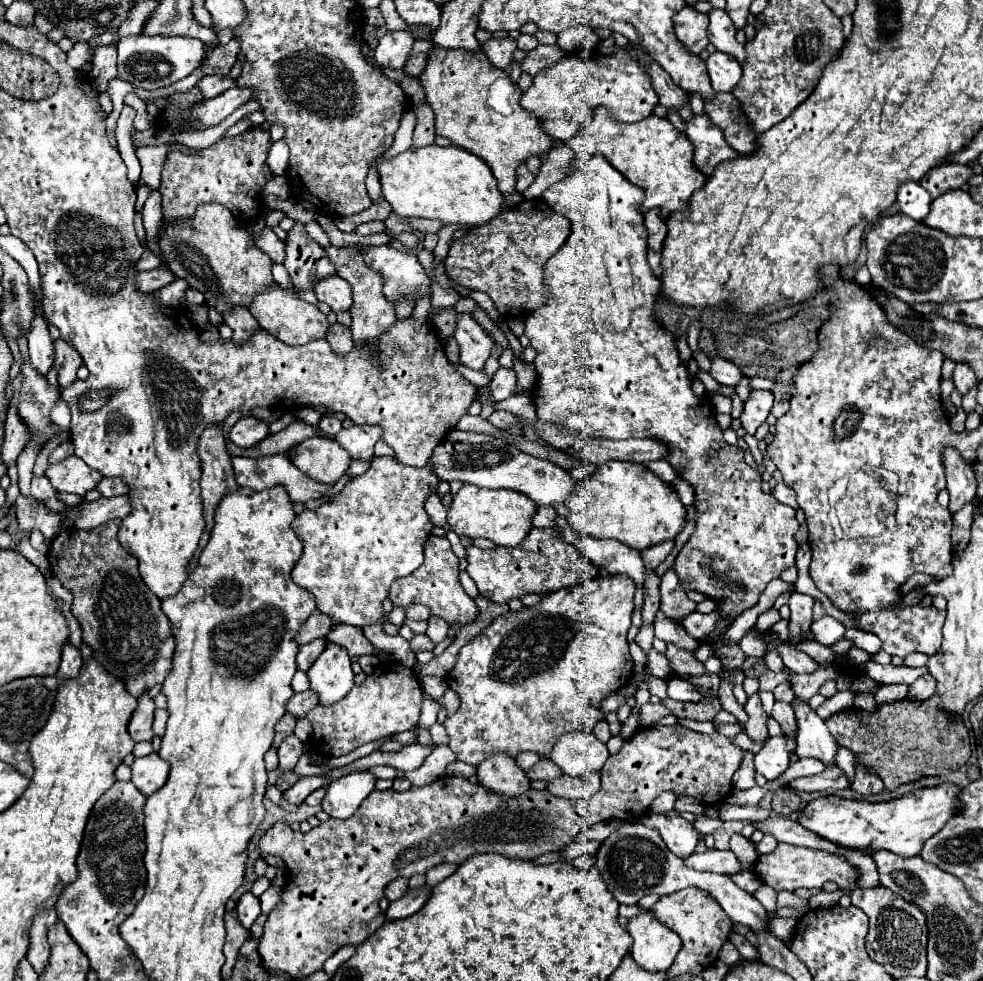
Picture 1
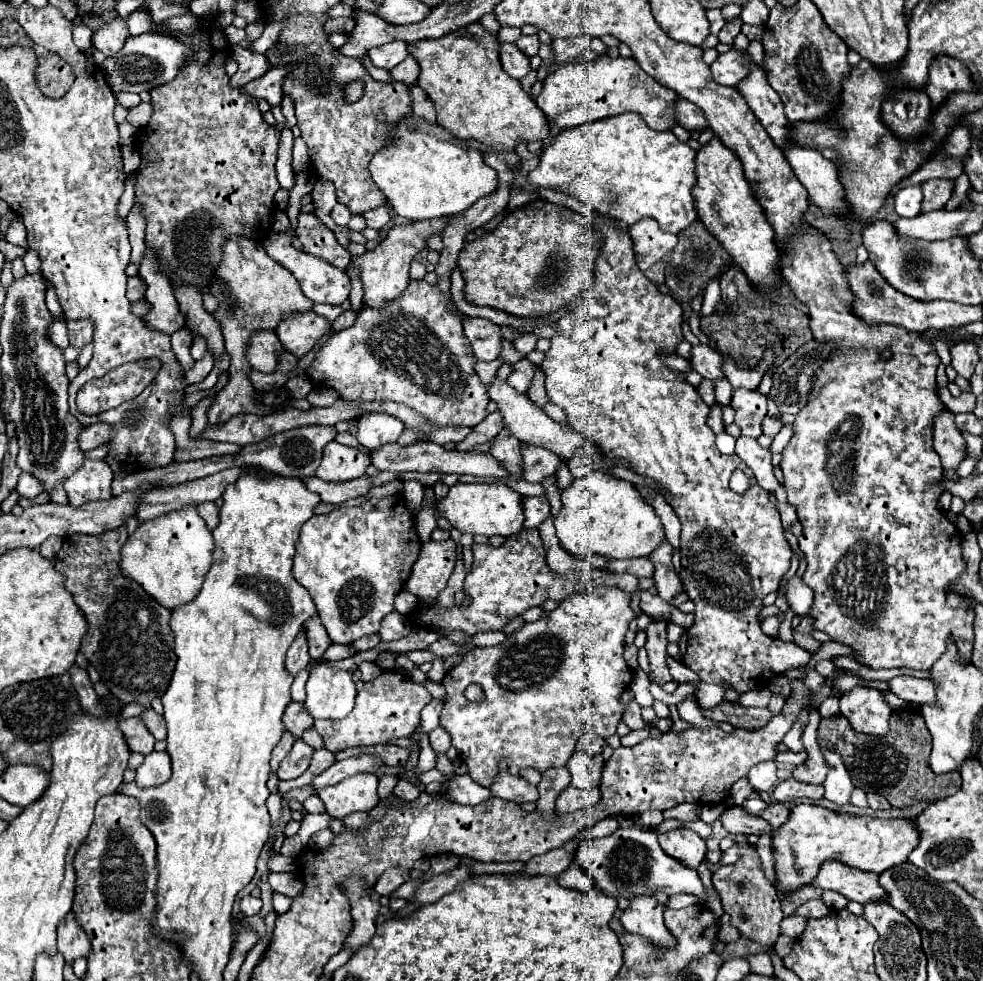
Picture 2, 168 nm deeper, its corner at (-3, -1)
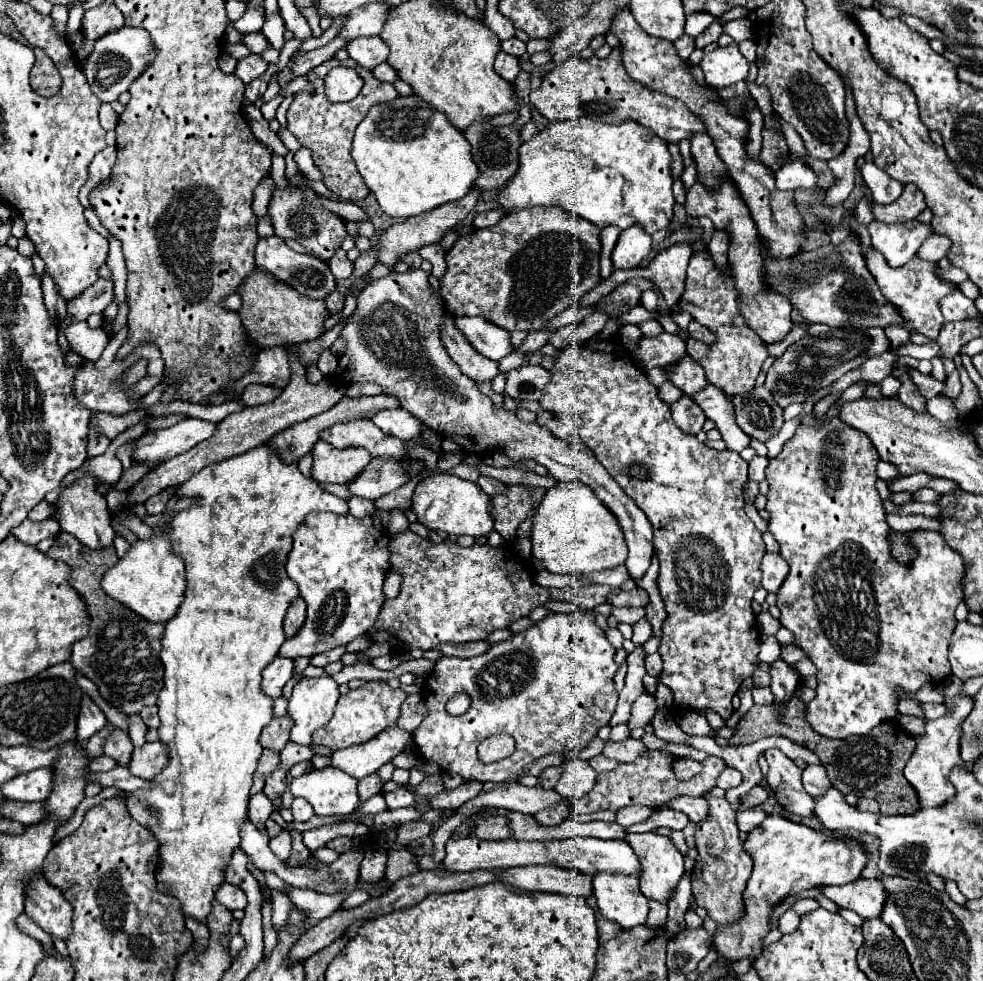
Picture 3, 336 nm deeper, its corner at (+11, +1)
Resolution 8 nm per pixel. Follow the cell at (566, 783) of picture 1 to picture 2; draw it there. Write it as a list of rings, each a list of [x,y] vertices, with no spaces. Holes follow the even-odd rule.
[[[568,787],[568,789],[564,789],[564,793],[558,795],[558,799],[556,799],[556,811],[558,811],[558,815],[576,813],[580,809],[596,805],[598,801],[600,801],[600,791],[598,789],[584,791],[584,789]]]

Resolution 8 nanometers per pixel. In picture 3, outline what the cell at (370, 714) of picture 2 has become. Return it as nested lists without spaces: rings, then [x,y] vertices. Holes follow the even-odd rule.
[[[368,681],[368,683],[360,685],[358,689],[350,689],[350,693],[346,693],[338,699],[338,705],[334,709],[334,717],[330,719],[330,723],[326,723],[318,731],[314,731],[312,743],[326,745],[334,751],[350,747],[350,745],[366,743],[398,723],[400,707],[406,701],[406,697],[408,695],[402,689],[392,689],[384,681]]]

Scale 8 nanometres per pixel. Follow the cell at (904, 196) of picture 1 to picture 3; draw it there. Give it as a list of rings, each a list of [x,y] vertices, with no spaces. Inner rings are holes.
[[[864,163],[862,177],[864,177],[864,181],[866,181],[866,185],[868,185],[874,201],[880,203],[880,205],[894,203],[902,195],[902,191],[904,191],[904,185],[902,183],[898,183],[890,175],[886,175],[874,163]]]

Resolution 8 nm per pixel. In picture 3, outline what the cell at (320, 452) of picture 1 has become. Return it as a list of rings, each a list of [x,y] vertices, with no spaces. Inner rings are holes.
[[[320,439],[312,449],[312,477],[320,483],[350,483],[366,463],[370,463],[370,455],[362,447],[338,451]]]

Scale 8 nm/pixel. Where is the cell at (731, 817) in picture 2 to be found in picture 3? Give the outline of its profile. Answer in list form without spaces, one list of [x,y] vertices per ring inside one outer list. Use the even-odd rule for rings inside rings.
[[[684,795],[680,799],[672,799],[668,805],[674,807],[676,811],[686,813],[690,817],[690,821],[694,821],[694,823],[700,823],[700,821],[708,819],[708,815],[710,815],[710,807],[708,807],[708,803],[706,803],[704,797],[694,799],[694,797],[686,797]]]

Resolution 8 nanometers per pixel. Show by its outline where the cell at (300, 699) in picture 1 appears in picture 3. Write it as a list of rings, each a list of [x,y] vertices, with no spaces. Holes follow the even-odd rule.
[[[284,715],[284,717],[272,717],[272,721],[262,729],[262,735],[260,735],[260,743],[268,749],[274,749],[274,751],[282,751],[284,745],[288,743],[290,739],[290,729],[292,729],[292,719],[290,715]]]

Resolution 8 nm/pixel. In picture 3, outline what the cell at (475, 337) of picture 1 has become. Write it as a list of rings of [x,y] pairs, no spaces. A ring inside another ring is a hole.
[[[454,317],[456,329],[470,341],[470,345],[484,357],[500,361],[512,353],[510,333],[484,317]]]

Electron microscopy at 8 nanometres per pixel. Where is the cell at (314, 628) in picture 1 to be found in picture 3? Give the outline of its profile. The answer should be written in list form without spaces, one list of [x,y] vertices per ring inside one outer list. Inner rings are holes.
[[[276,655],[274,661],[262,671],[262,689],[266,695],[270,695],[272,699],[282,695],[282,687],[286,685],[286,681],[292,677],[294,673],[294,659]]]

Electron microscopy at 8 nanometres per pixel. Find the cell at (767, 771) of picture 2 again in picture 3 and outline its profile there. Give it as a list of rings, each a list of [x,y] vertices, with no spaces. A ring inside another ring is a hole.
[[[728,767],[726,771],[722,771],[722,775],[718,777],[718,787],[722,787],[722,789],[730,789],[730,787],[738,787],[742,783],[742,773],[740,771],[736,771],[736,769],[732,769],[732,767]]]

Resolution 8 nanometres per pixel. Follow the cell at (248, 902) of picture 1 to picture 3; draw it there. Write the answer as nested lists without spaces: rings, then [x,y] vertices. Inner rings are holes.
[[[222,883],[222,887],[216,891],[216,901],[222,903],[224,907],[228,907],[230,911],[234,909],[244,909],[246,907],[246,895],[242,889],[230,885],[230,883]]]

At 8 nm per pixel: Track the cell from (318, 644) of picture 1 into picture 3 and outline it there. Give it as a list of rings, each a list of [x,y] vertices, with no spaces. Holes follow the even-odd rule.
[[[298,597],[298,599],[290,605],[290,609],[288,609],[288,613],[286,613],[286,619],[284,619],[284,633],[286,633],[286,637],[288,637],[288,639],[294,637],[294,635],[302,629],[304,621],[306,621],[306,603]]]

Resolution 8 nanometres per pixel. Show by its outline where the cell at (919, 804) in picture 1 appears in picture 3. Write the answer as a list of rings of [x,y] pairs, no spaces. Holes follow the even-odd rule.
[[[780,813],[768,815],[760,827],[752,829],[744,841],[744,849],[754,861],[754,871],[746,887],[746,919],[730,927],[718,925],[714,937],[718,953],[730,961],[744,957],[754,959],[762,953],[762,939],[768,933],[768,917],[786,895],[796,895],[802,889],[818,885],[846,885],[856,881],[868,863],[864,843],[816,831],[804,823],[790,821]]]

